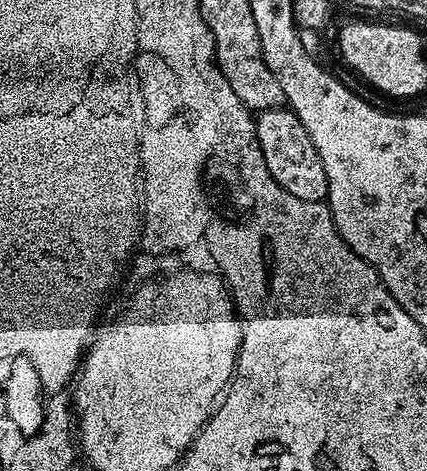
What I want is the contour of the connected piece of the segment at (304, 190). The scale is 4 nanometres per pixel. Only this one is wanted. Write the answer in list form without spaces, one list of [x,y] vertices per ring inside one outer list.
[[[287,107],[275,108],[259,113],[255,117],[258,146],[262,146],[262,158],[266,158],[266,170],[294,198],[302,198],[302,202],[327,201],[328,179],[326,166],[322,166],[322,158],[318,150],[314,150],[314,142],[310,142],[310,134],[306,134],[306,126]]]

